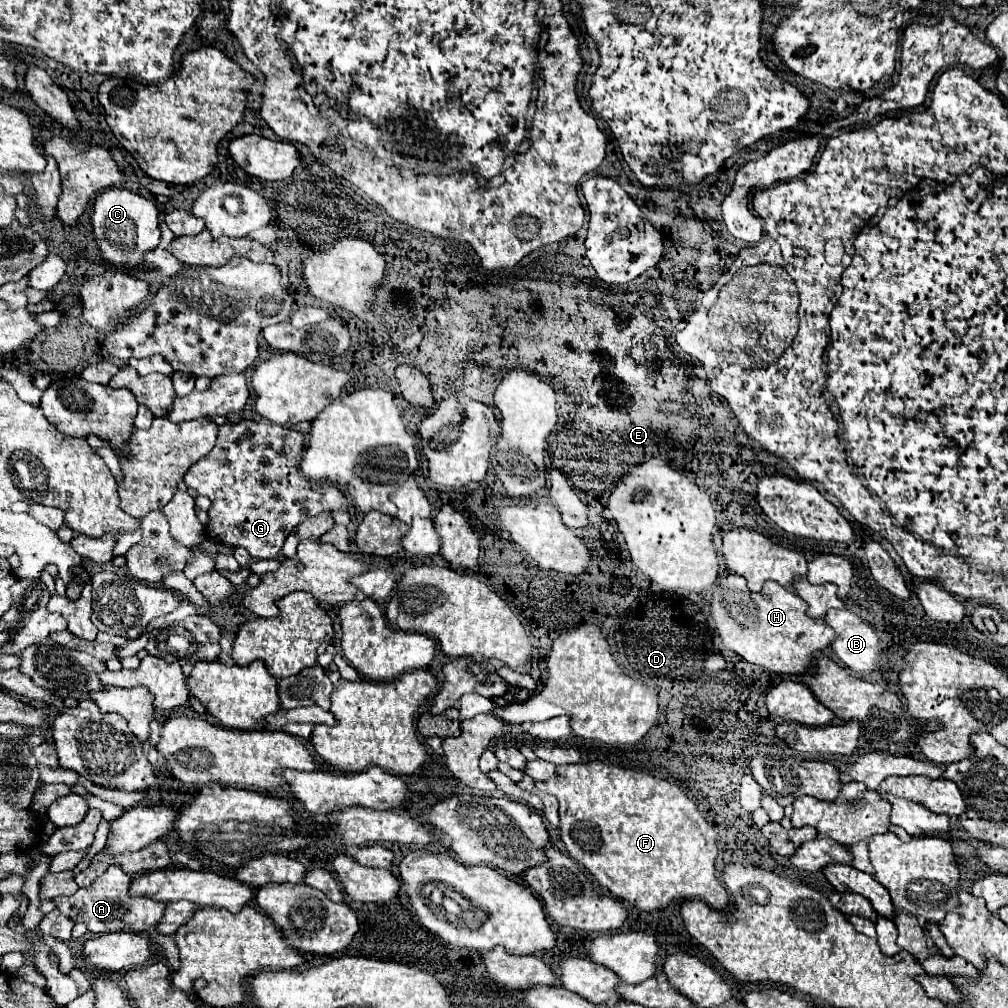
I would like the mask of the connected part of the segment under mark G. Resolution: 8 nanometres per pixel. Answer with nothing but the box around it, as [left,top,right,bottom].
[186,420,348,560]

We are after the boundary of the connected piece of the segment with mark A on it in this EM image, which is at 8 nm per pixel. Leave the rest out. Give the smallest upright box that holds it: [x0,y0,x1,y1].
[56,866,180,972]

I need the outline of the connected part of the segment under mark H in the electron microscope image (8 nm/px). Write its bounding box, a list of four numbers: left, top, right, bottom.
[710,574,834,672]

